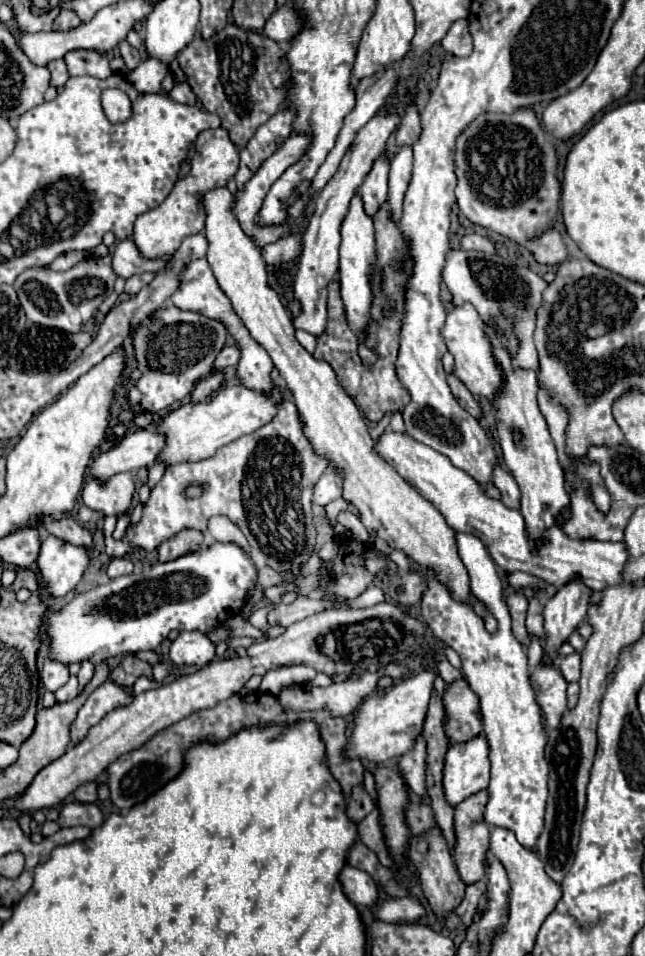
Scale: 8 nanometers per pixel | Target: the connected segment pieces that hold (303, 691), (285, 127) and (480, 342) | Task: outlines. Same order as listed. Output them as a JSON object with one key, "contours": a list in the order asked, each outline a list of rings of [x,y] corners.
{"contours":[[[[390,664],[390,666],[384,666],[382,670],[378,670],[378,672],[374,672],[374,674],[366,672],[366,674],[362,674],[358,680],[346,680],[346,682],[330,684],[330,686],[324,686],[324,688],[314,688],[314,686],[310,686],[310,684],[292,686],[288,692],[280,692],[280,694],[278,694],[278,700],[280,700],[282,708],[288,710],[288,712],[304,712],[304,710],[322,710],[322,708],[328,708],[332,716],[336,716],[336,718],[346,718],[346,716],[350,716],[350,714],[360,706],[360,702],[362,702],[368,694],[374,692],[376,682],[378,682],[378,678],[380,678],[382,674],[390,674],[392,678],[402,678],[404,668]]],[[[288,108],[278,110],[266,124],[262,124],[256,130],[256,134],[250,138],[246,148],[240,152],[240,168],[234,176],[238,190],[242,190],[246,180],[250,180],[254,172],[258,172],[262,162],[268,160],[276,152],[278,144],[282,144],[282,140],[290,136],[292,118],[294,118],[294,112],[290,112]]],[[[472,304],[454,306],[448,312],[446,322],[444,322],[444,326],[442,326],[440,332],[442,332],[442,338],[446,342],[448,352],[454,356],[454,372],[456,372],[456,376],[464,382],[464,386],[474,396],[484,396],[484,398],[492,400],[496,396],[496,392],[498,392],[498,384],[502,382],[502,370],[496,364],[490,340],[484,334],[482,318],[476,312],[476,308]]]]}

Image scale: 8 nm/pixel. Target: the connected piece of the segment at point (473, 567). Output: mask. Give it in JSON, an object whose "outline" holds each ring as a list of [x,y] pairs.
{"outline":[[[456,532],[456,548],[470,576],[470,592],[496,618],[498,628],[496,632],[488,632],[484,628],[484,620],[474,612],[474,608],[468,602],[454,600],[450,596],[450,588],[438,582],[432,568],[420,570],[426,578],[422,620],[438,640],[458,652],[462,672],[468,678],[470,688],[480,696],[480,712],[492,762],[484,820],[492,826],[512,830],[522,846],[536,850],[548,798],[548,764],[544,758],[546,730],[542,724],[542,710],[536,702],[536,690],[530,680],[528,656],[510,630],[510,614],[502,600],[502,582],[486,546],[474,534]]]}

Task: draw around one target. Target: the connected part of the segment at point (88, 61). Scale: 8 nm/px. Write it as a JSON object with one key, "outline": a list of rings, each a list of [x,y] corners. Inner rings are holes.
{"outline":[[[72,50],[64,56],[68,64],[70,76],[94,76],[100,80],[106,80],[112,76],[112,70],[108,66],[108,58],[94,52],[94,50]]]}

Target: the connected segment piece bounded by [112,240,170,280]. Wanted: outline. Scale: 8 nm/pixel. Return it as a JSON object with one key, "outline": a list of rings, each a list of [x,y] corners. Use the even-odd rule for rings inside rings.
{"outline":[[[132,240],[116,242],[116,248],[112,252],[112,268],[114,268],[116,276],[122,276],[124,280],[140,274],[144,270],[160,272],[168,262],[170,262],[170,258],[156,258],[156,260],[142,258],[142,254],[138,252],[138,248]]]}

